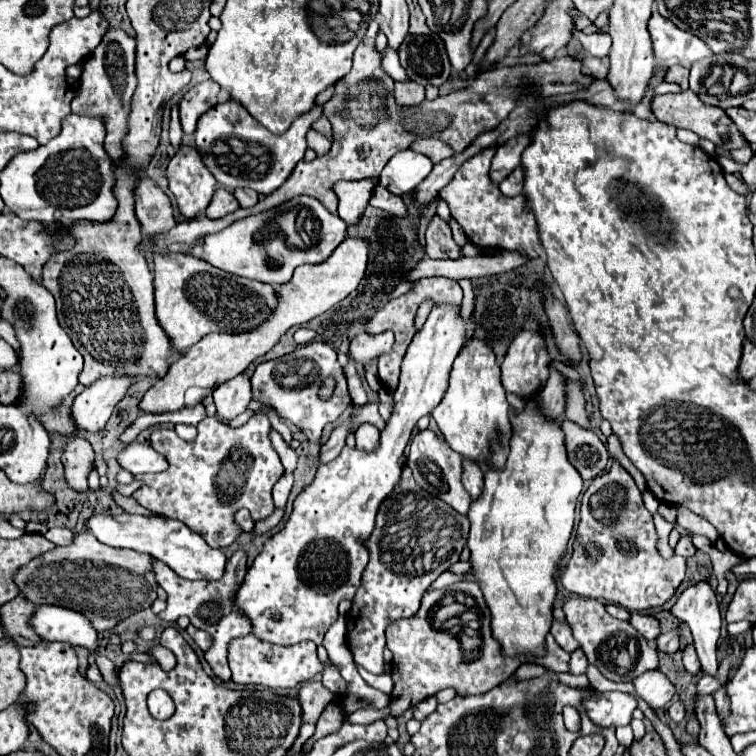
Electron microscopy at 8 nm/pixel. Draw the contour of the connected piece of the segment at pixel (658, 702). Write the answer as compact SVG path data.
M657 669L657 671L647 671L645 675L639 675L639 679L631 681L637 695L653 709L663 709L671 697L675 695L675 687L671 681Z

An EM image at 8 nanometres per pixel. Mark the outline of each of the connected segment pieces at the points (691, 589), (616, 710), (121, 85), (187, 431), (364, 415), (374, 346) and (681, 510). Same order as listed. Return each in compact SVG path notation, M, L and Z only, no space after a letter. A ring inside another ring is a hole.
M697 581L697 583L691 583L677 599L677 603L671 607L671 613L689 623L691 627L691 633L693 633L693 639L695 639L695 651L699 655L699 663L701 663L701 671L705 675L711 675L715 677L717 675L717 657L715 657L715 651L717 651L717 639L719 639L719 629L721 629L721 615L719 615L719 603L717 603L717 595L711 587L709 581Z
M591 691L583 697L583 709L587 717L599 727L627 725L637 707L637 697L623 691Z
M109 27L109 31L105 31L105 39L101 39L101 45L97 45L91 59L87 59L83 65L79 91L71 103L71 111L75 111L77 115L89 115L89 117L99 117L99 119L103 117L103 123L107 129L105 151L115 163L123 157L121 137L127 131L127 113L129 113L129 103L131 103L135 87L137 87L135 39L119 27Z
M177 424L175 426L175 431L180 438L187 442L193 441L197 435L197 428L193 425Z
M367 403L357 411L357 417L353 419L353 429L357 429L361 423L373 423L377 429L385 429L385 421L381 419L377 411L377 403Z
M385 331L385 333L361 333L357 335L351 345L349 345L349 355L355 363L359 363L361 367L367 367L369 363L377 361L381 355L389 353L393 347L393 333Z
M675 505L675 507L677 507L677 525L679 525L679 527L683 527L685 531L691 531L691 533L695 533L695 535L705 535L705 537L709 537L709 541L713 541L713 543L717 541L719 533L717 533L717 529L715 529L707 519L695 515L693 511L689 511L689 509L683 507L683 505Z

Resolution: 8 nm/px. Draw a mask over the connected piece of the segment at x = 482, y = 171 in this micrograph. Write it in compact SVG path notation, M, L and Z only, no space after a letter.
M485 149L479 155L467 159L455 177L439 191L441 199L449 205L453 219L463 227L467 239L483 249L503 249L517 251L525 259L537 259L537 227L533 215L525 209L525 197L503 197L497 185L489 179L489 165L495 149Z

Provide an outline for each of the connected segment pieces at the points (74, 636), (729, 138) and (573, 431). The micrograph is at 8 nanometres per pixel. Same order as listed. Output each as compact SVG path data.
M42 605L34 612L30 624L41 638L49 642L66 642L97 649L97 631L79 611Z
M683 91L683 93L669 93L669 95L657 95L653 99L653 113L659 121L669 123L673 127L683 127L689 129L693 133L697 133L703 139L713 141L719 149L723 151L731 151L737 147L745 147L745 139L741 135L741 131L737 131L737 125L733 125L733 121L729 119L729 115L725 115L725 111L721 107L713 107L713 105L705 105L701 103L701 99L697 95L693 95L693 91Z
M567 419L561 421L565 433L565 449L573 467L583 475L585 481L595 479L607 465L609 453L605 443L589 429L583 429Z

